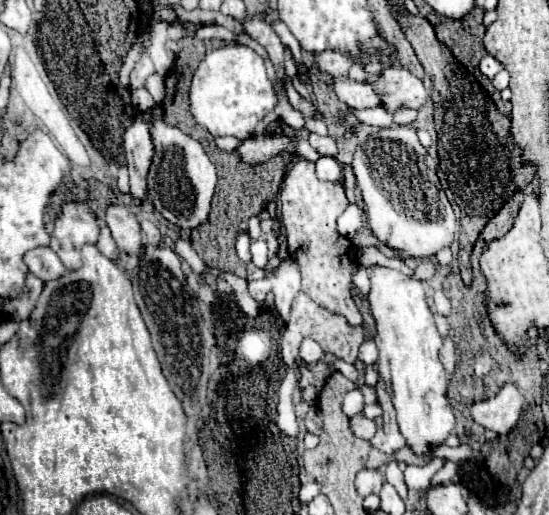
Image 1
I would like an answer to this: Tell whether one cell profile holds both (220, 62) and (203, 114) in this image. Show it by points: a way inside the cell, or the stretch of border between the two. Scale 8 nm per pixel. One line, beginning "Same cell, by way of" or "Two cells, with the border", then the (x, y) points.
Same cell, by way of (212, 88)

